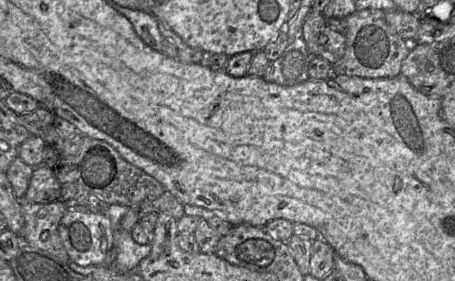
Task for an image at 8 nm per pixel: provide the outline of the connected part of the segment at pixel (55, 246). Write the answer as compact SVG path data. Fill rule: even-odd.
M23 199L20 201L24 226L19 236L23 243L43 250L67 264L69 256L58 234L58 225L68 210L64 202L56 200L50 203L29 203Z

